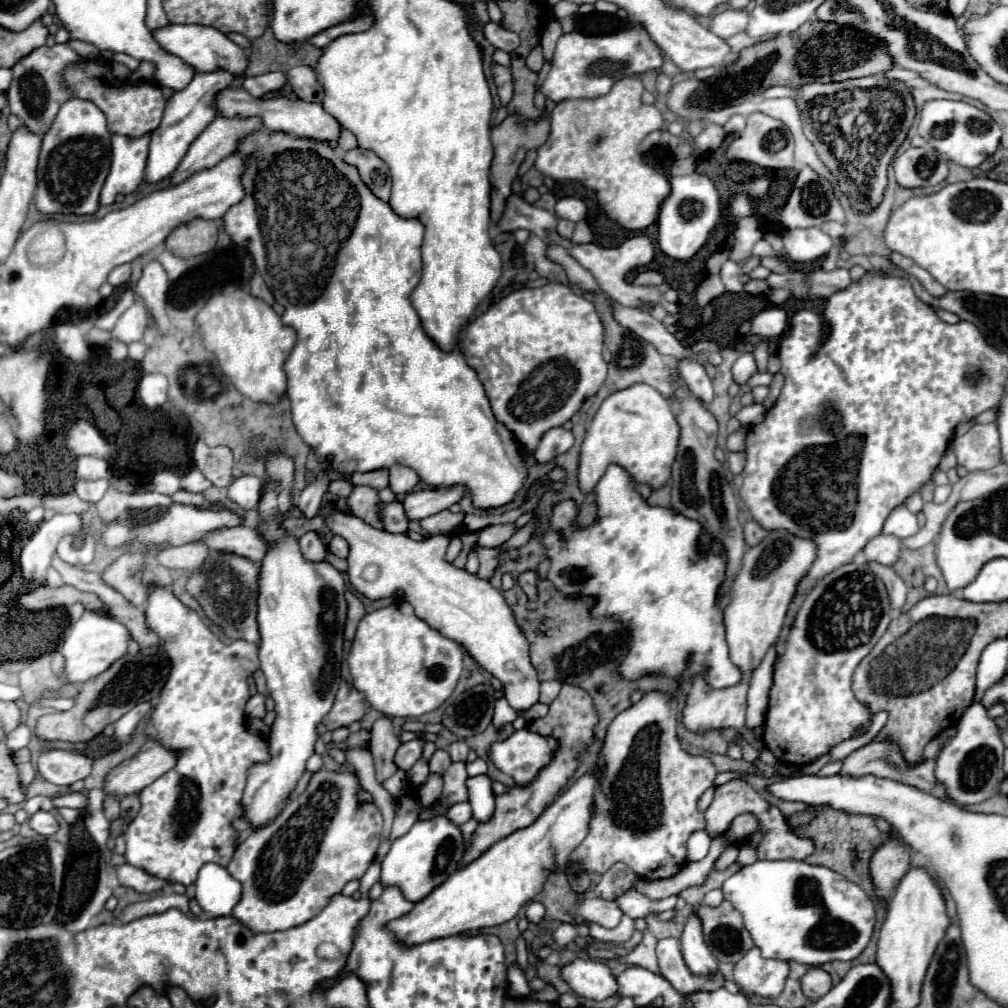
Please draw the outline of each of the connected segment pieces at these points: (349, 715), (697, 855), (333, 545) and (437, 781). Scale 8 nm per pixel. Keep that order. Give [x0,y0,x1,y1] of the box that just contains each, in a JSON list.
[[324,681,364,731],[688,831,710,861],[330,537,348,559],[414,773,442,809]]

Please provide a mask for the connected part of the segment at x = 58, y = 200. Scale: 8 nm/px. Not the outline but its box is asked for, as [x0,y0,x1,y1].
[34,99,110,215]

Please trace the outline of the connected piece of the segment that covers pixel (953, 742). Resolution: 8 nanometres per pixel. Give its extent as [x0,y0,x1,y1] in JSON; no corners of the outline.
[936,703,1004,805]

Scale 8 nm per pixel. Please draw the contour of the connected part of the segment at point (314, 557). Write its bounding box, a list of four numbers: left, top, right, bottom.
[300,531,326,563]

